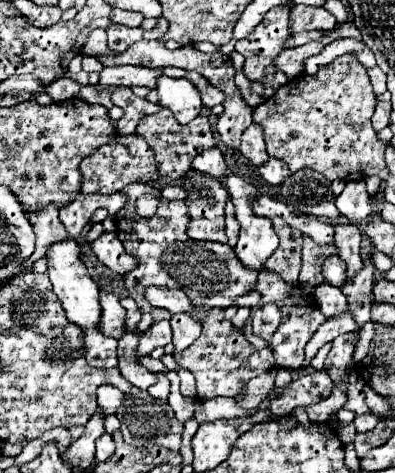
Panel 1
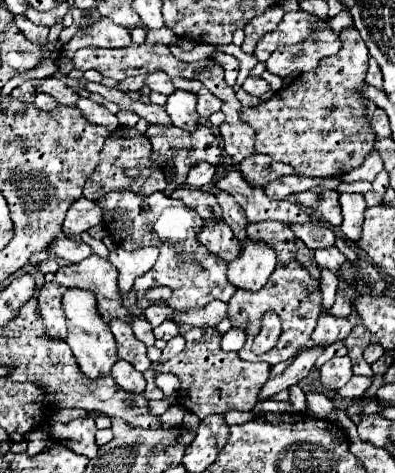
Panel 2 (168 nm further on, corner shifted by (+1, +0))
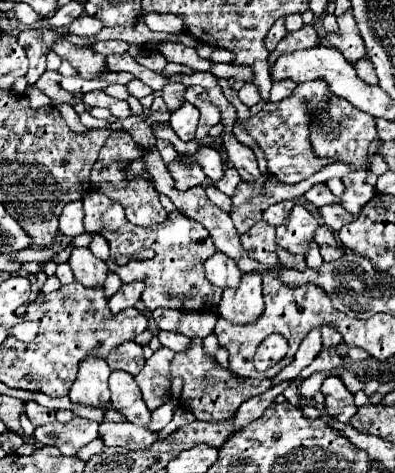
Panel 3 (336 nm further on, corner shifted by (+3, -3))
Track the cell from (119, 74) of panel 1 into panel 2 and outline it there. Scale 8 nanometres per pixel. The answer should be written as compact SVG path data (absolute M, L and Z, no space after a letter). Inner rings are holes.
M153 72L153 74L149 74L147 80L145 80L145 86L149 86L151 90L161 92L161 94L165 94L165 96L173 94L173 90L175 90L171 78L169 78L165 72Z

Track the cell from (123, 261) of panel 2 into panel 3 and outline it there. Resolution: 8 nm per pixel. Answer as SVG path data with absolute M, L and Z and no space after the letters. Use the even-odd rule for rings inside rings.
M141 281L123 283L123 287L121 287L113 297L109 297L109 309L111 309L113 313L119 313L119 311L123 311L123 309L135 307L135 303L139 301L143 289L145 289L145 285L143 285Z

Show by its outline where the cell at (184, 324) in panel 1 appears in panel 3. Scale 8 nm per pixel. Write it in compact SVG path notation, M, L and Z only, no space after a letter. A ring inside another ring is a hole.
M161 347L159 351L153 353L151 359L147 359L145 367L135 377L137 385L141 387L143 401L151 411L163 405L165 401L169 401L171 381L167 381L167 365L171 363L171 357L173 357L173 351L167 347Z

